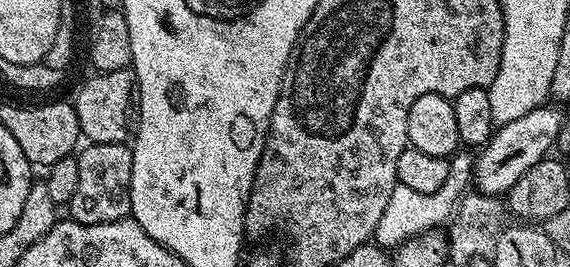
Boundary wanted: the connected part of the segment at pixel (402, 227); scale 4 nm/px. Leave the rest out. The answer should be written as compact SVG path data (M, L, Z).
M468 149L461 150L451 160L451 165L450 177L446 177L446 185L442 185L442 189L438 189L438 193L417 193L415 189L397 183L394 193L390 193L390 201L386 204L386 210L382 213L382 221L378 221L378 229L374 236L377 247L398 248L407 239L443 228L453 218L457 204L469 190L474 179L473 152Z

